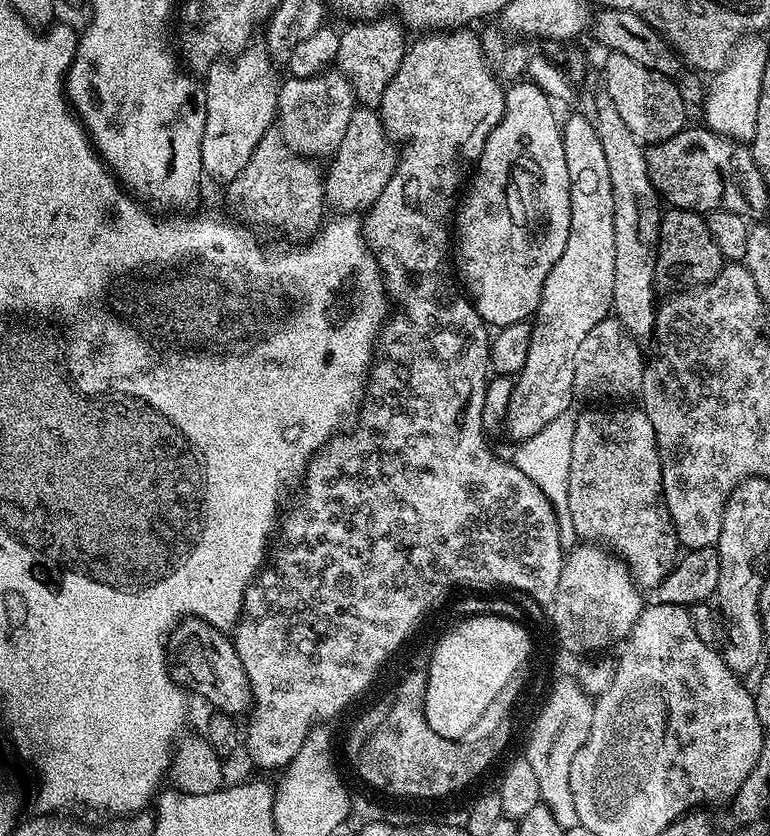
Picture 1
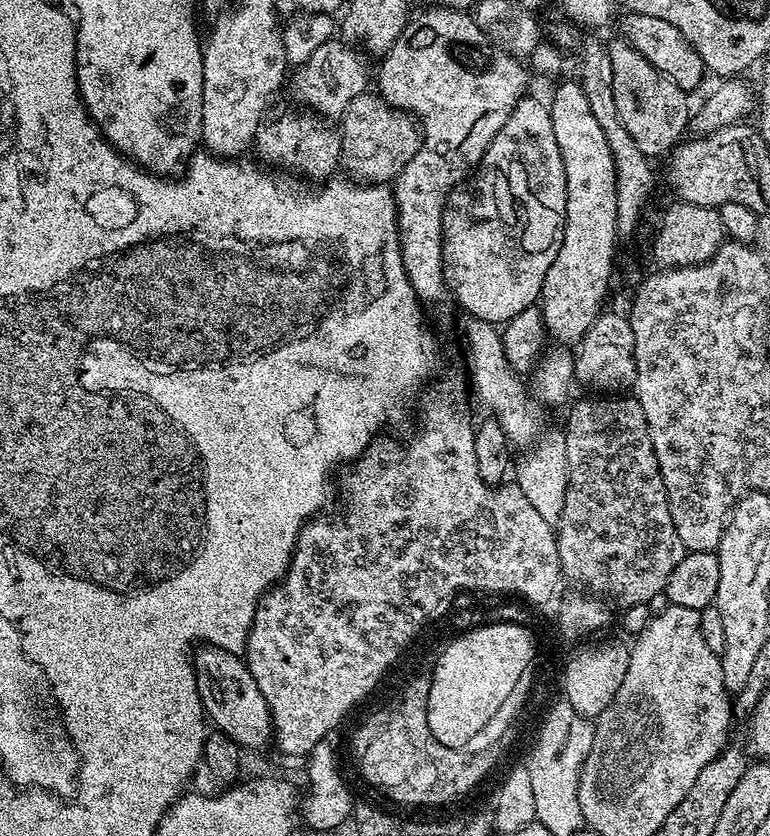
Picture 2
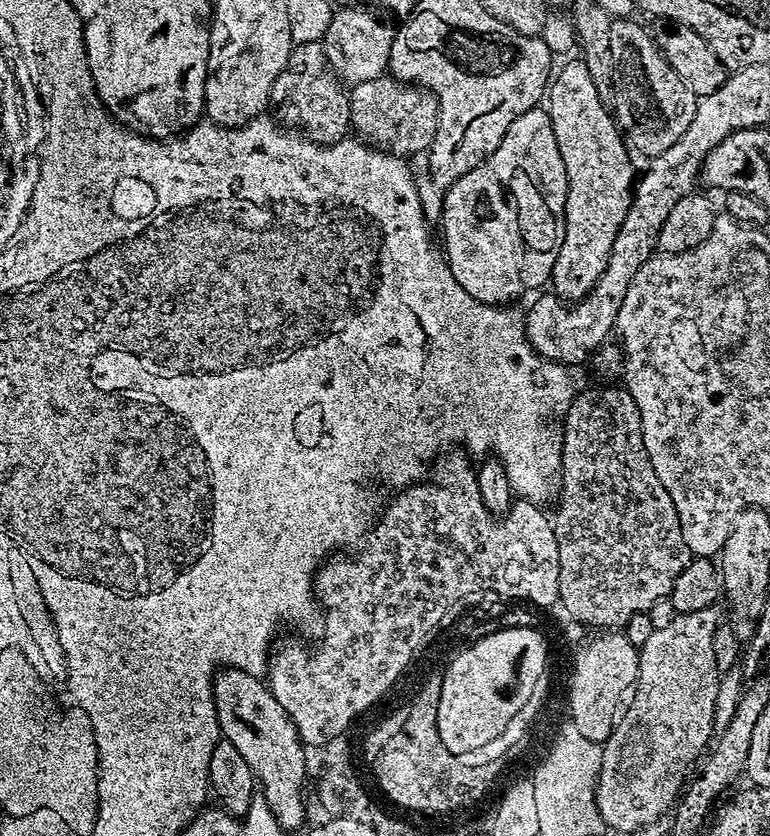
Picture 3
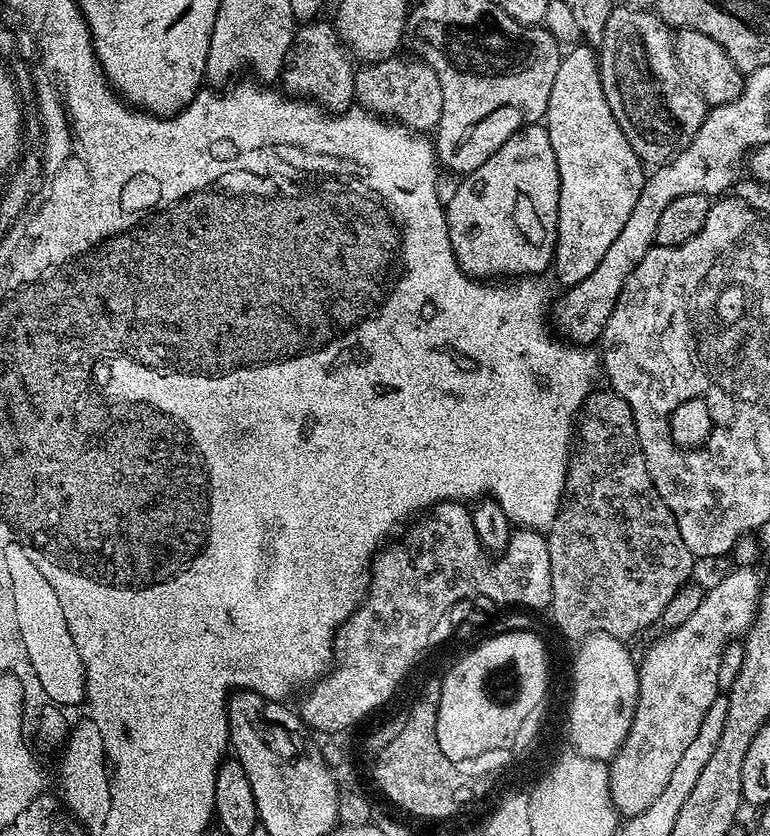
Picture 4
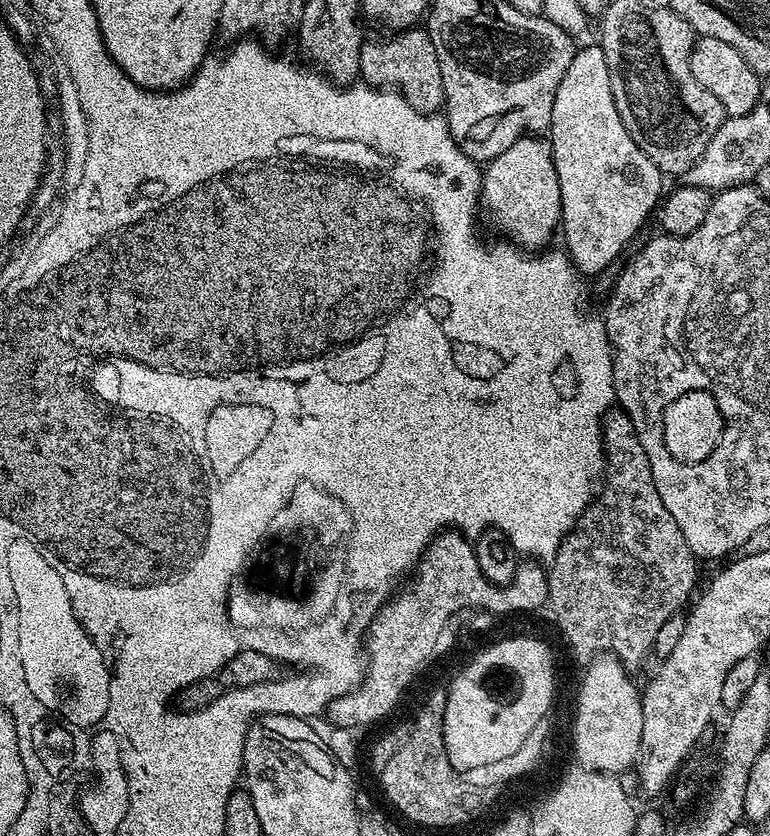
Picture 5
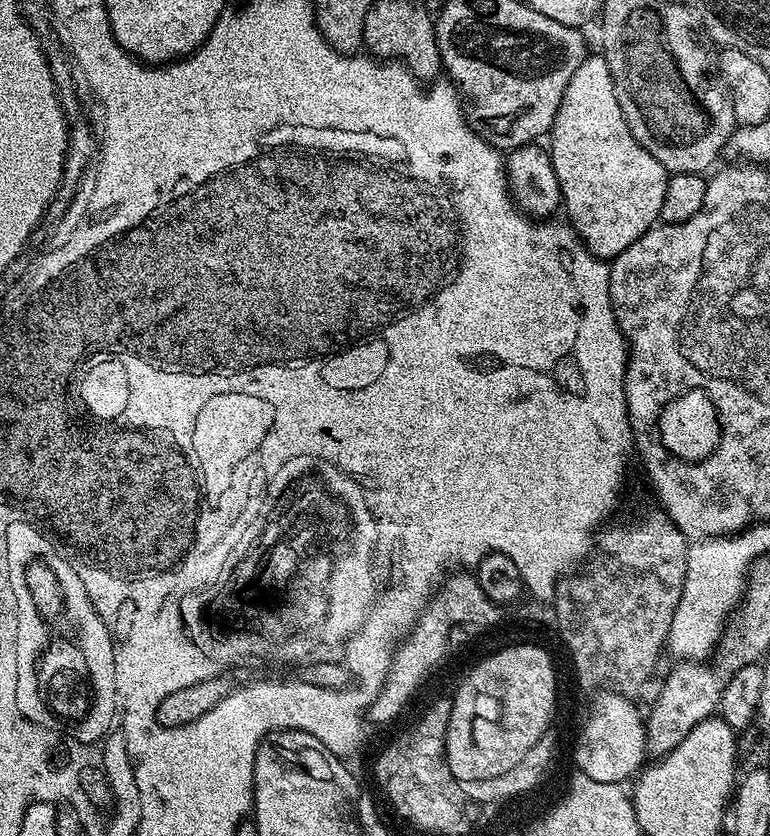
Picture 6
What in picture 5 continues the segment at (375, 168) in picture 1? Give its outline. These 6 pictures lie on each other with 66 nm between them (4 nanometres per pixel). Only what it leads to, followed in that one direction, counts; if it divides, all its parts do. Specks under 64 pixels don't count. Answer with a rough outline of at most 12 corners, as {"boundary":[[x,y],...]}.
{"boundary":[[423,27],[365,39],[363,83],[398,90],[416,112],[445,103]]}

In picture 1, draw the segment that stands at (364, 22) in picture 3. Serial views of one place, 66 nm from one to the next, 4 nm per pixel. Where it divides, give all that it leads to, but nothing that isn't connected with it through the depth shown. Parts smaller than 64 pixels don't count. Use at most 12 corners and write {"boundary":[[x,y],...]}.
{"boundary":[[338,70],[289,75],[278,131],[297,156],[331,158],[358,106]]}

